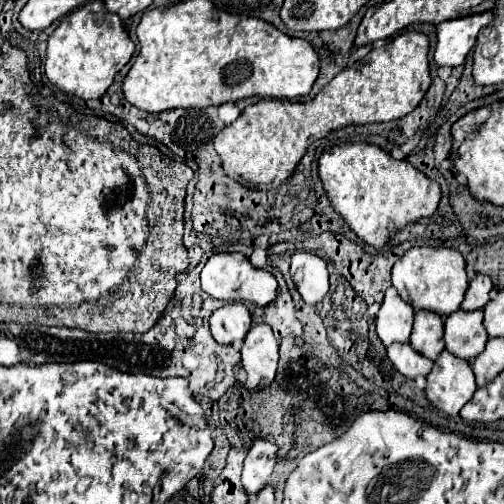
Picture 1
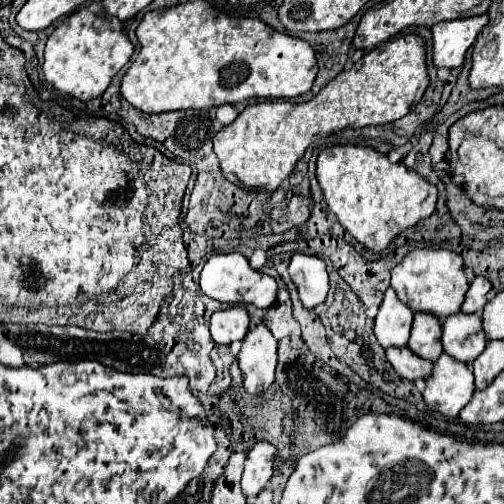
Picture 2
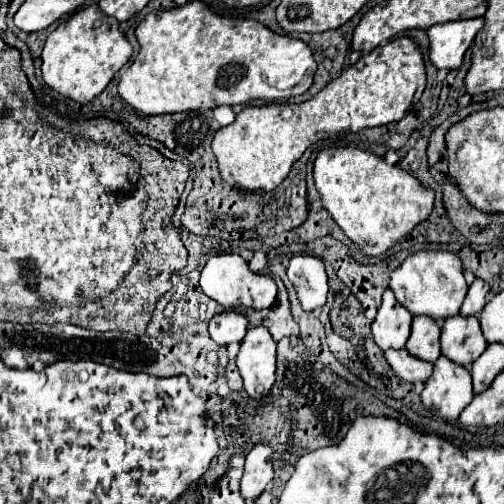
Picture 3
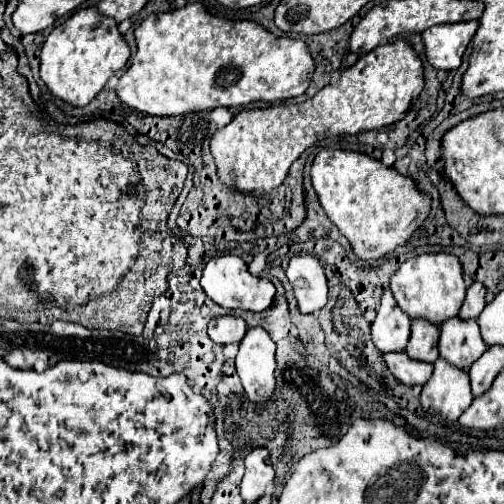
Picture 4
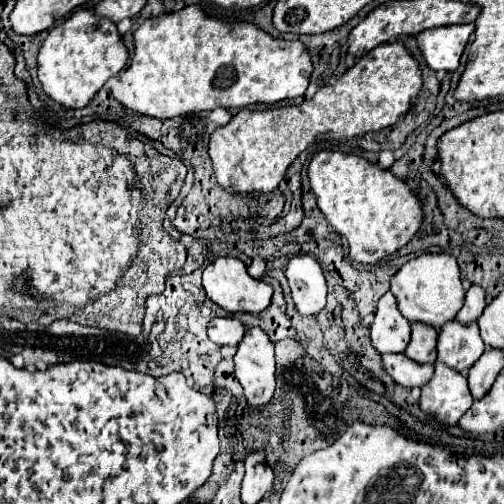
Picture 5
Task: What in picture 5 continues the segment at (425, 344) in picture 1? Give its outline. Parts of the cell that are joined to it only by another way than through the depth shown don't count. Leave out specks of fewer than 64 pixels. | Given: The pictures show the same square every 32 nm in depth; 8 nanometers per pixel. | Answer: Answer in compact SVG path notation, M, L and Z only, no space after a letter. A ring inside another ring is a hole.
M412 324L412 340L406 348L406 356L414 362L428 364L436 360L436 328L424 328L424 324Z

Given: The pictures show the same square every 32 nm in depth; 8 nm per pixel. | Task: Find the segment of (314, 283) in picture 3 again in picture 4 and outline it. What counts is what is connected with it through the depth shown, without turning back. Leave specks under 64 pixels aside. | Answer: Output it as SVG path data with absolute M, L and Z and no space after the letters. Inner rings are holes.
M292 256L286 276L294 288L302 314L312 314L326 306L326 274L318 258L314 256Z

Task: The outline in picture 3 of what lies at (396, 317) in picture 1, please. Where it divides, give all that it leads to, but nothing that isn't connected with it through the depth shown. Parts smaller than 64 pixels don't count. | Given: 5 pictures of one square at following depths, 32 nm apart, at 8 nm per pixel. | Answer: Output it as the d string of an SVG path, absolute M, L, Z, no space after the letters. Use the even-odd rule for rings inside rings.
M388 288L382 296L382 304L378 308L376 320L372 322L372 334L376 344L382 350L388 348L404 348L410 336L412 314L396 302L394 292Z

